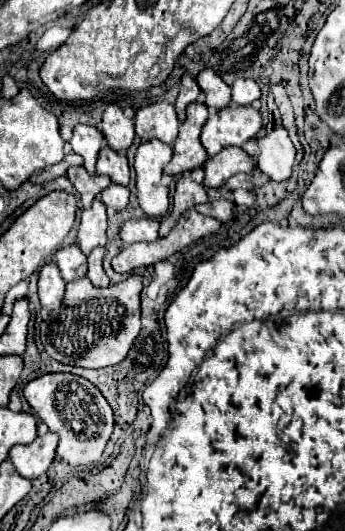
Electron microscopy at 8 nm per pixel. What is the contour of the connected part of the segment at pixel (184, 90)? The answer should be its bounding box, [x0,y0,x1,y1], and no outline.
[175,74,201,122]

